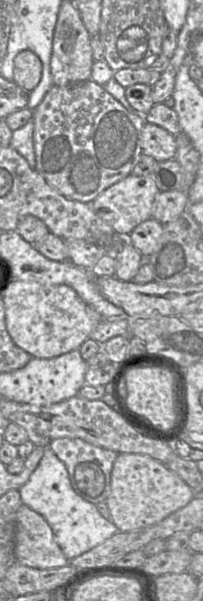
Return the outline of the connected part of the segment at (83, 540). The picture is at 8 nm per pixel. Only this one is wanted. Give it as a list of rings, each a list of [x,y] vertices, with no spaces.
[[[49,447],[45,448],[38,466],[18,491],[22,503],[47,521],[57,544],[68,560],[102,544],[118,532],[114,523],[98,512],[96,504],[83,499],[75,492],[66,466]]]

